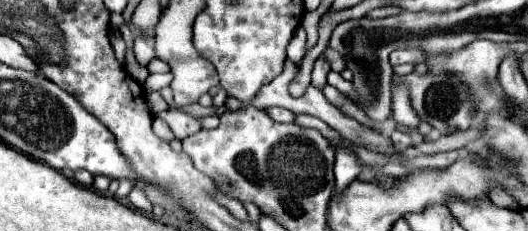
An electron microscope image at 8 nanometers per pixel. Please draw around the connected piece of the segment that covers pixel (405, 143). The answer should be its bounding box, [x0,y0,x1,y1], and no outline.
[391,131,411,151]

